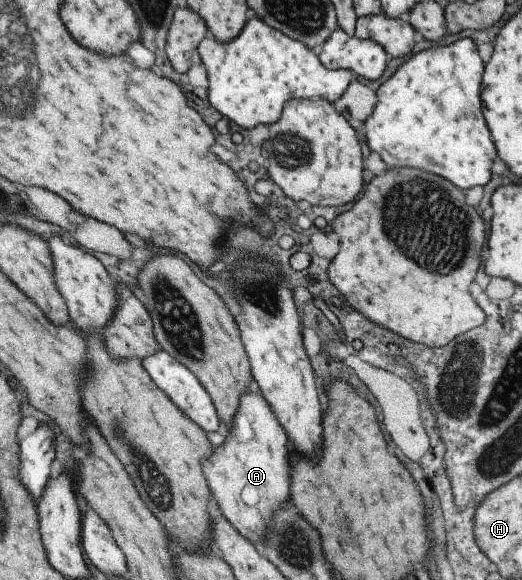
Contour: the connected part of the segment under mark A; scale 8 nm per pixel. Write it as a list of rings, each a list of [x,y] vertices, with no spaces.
[[[252,387],[248,390],[247,393],[244,393],[238,398],[238,409],[232,418],[232,427],[229,431],[222,431],[225,435],[225,443],[222,446],[216,446],[212,449],[212,452],[208,454],[206,459],[202,460],[202,473],[204,474],[205,480],[207,481],[207,486],[210,490],[210,496],[212,497],[214,506],[216,510],[223,516],[223,518],[228,520],[228,523],[241,535],[243,538],[246,538],[251,544],[259,544],[264,538],[264,533],[268,527],[268,521],[271,521],[274,517],[274,512],[277,511],[282,505],[286,503],[289,504],[290,500],[290,454],[291,448],[289,442],[286,438],[284,430],[281,428],[281,425],[277,422],[277,419],[274,417],[274,414],[271,412],[271,409],[268,407],[266,400],[257,392],[255,387]]]

